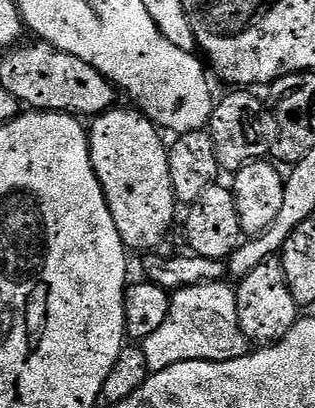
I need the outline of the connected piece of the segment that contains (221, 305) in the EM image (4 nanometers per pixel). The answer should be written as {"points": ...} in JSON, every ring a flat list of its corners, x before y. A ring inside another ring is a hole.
{"points":[[226,281,206,282,186,286,171,294,165,322,153,336,142,339,145,364,148,371,164,370,173,364,201,360,202,362,228,362,249,352,247,337,237,324,235,292]]}

